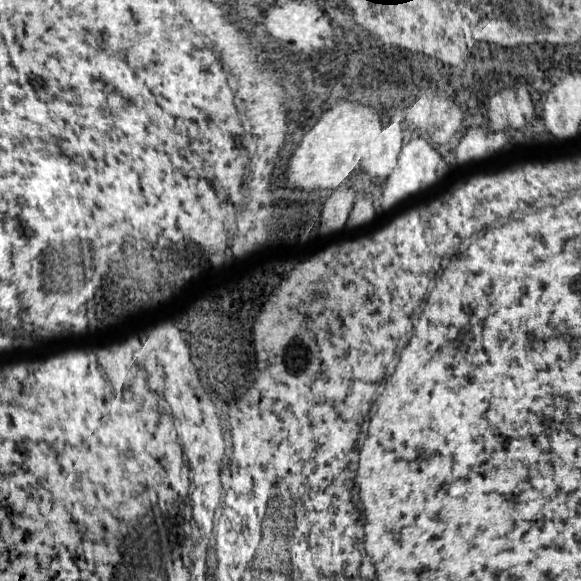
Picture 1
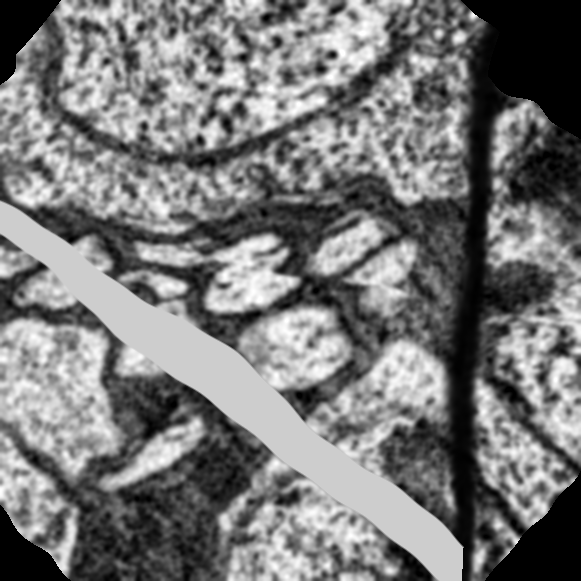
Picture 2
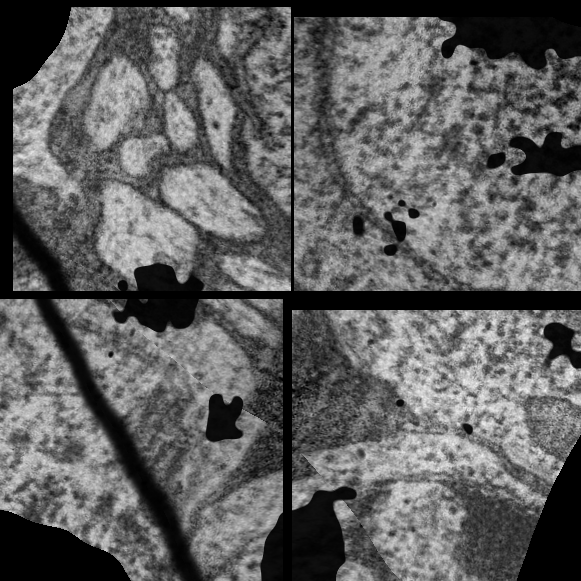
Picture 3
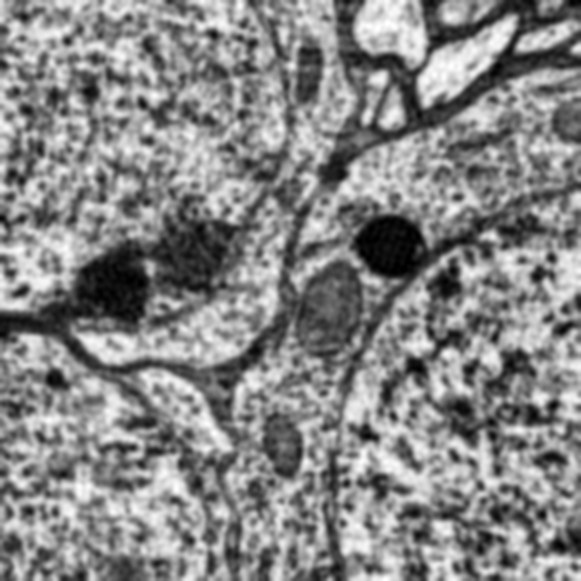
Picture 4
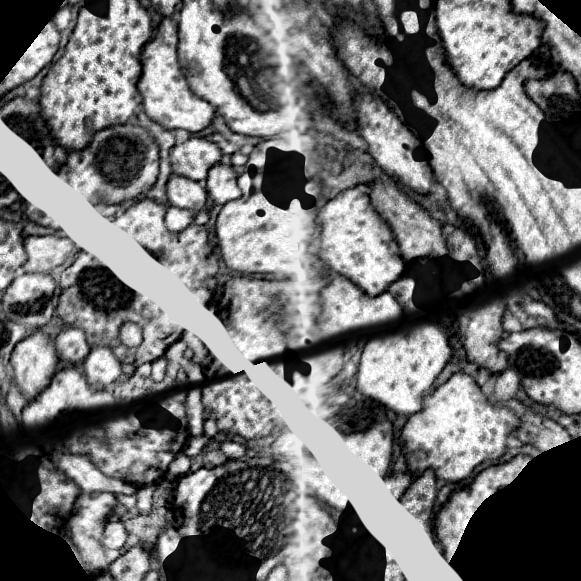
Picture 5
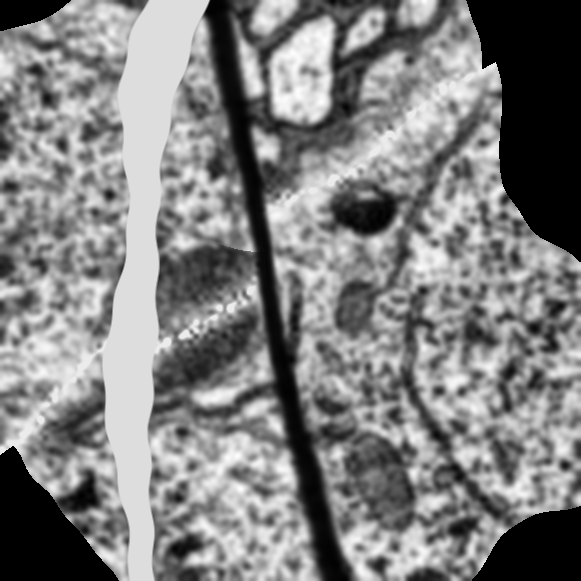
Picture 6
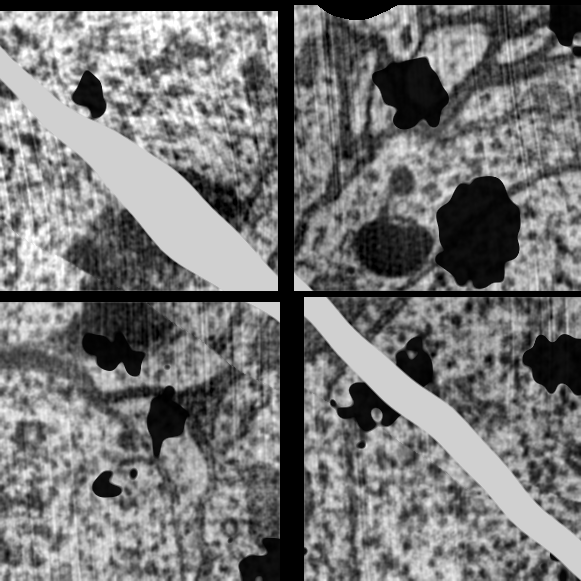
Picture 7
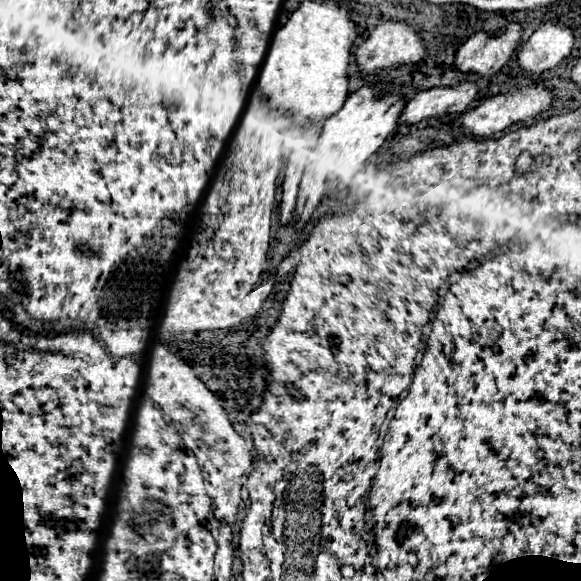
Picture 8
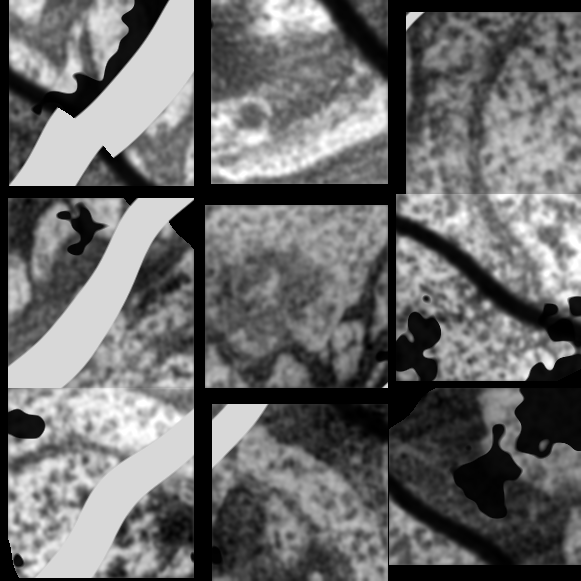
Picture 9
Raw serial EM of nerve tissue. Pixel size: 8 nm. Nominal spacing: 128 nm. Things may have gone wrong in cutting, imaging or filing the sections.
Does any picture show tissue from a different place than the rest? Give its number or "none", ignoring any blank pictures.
5

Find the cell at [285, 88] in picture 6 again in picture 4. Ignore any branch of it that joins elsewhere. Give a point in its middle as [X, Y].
[454, 66]

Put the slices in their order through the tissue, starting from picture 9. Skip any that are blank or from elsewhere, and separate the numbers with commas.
9, 2, 3, 1, 8, 6, 7, 4

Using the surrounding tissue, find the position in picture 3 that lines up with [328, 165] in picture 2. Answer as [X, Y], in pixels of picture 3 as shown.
[372, 280]

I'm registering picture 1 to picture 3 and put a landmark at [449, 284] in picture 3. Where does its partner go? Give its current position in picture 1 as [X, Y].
[371, 430]

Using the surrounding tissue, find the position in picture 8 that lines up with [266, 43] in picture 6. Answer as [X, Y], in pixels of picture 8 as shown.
[385, 51]

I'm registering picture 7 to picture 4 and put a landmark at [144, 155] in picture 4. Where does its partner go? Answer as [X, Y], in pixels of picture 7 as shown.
[130, 128]

